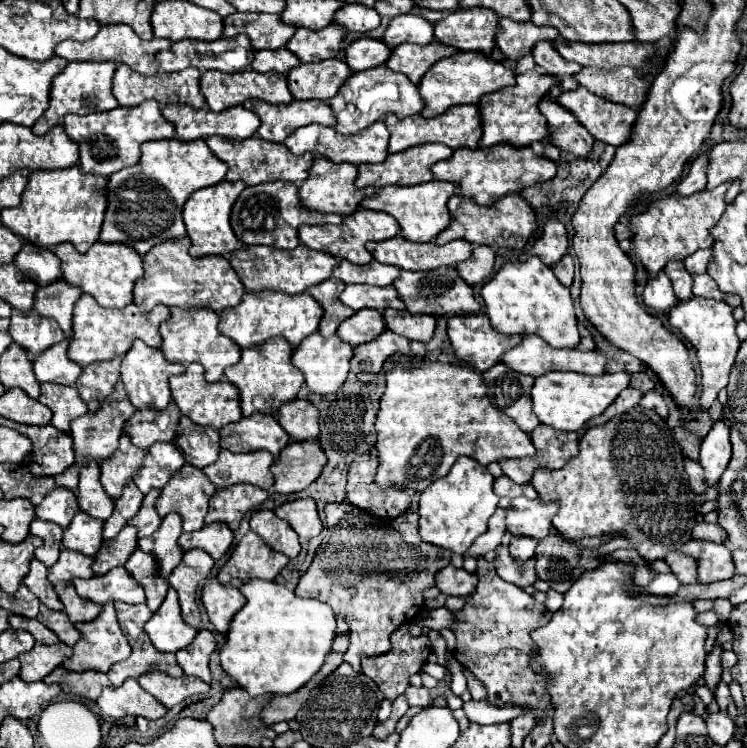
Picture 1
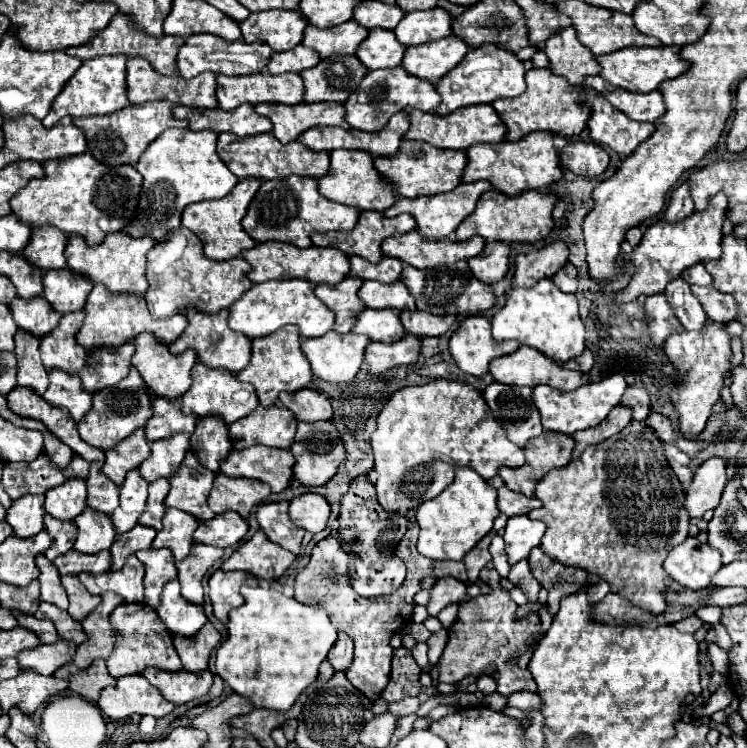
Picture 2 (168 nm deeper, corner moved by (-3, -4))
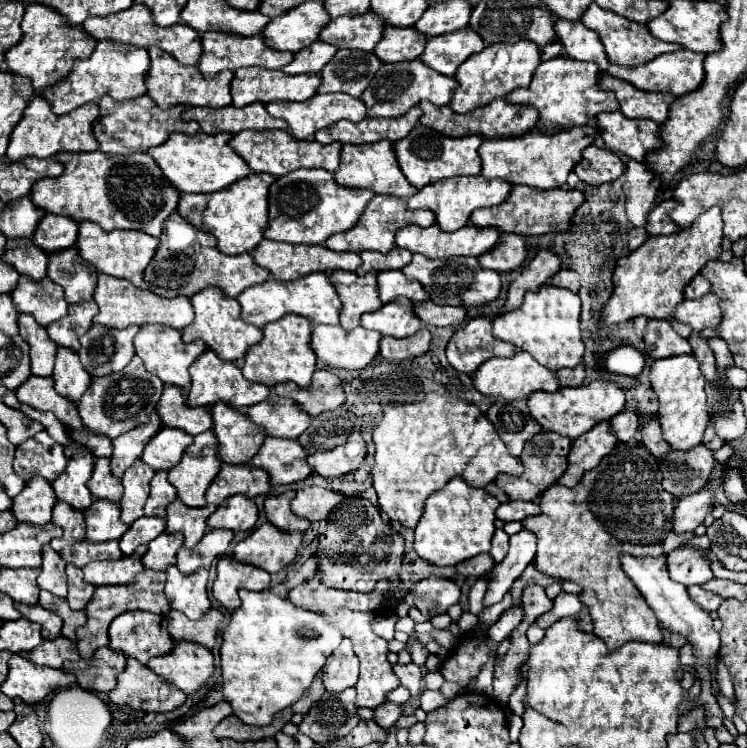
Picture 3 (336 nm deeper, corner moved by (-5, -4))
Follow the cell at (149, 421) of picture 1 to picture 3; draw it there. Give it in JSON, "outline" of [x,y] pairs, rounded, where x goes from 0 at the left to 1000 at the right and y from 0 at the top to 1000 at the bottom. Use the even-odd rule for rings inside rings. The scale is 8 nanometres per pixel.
{"outline":[[[222,516],[209,543],[220,570],[241,572],[257,583],[284,572],[281,545],[254,545],[249,537],[249,524],[236,516]]]}

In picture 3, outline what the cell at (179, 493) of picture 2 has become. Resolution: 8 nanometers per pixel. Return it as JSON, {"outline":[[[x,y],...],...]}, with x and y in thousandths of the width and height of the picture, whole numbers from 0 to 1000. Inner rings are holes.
{"outline":[[[284,575],[260,583],[244,615],[225,628],[225,644],[238,655],[238,666],[252,676],[273,676],[273,658],[295,628],[292,588]]]}

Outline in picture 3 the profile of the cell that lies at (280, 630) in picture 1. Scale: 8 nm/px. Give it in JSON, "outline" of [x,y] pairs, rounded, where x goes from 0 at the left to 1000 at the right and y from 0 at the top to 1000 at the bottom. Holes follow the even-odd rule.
{"outline":[[[321,789],[321,802],[321,813],[311,818],[308,834],[297,842],[297,928],[321,965],[356,971],[369,952],[391,944],[407,928],[458,850],[431,824],[396,813],[361,789]]]}

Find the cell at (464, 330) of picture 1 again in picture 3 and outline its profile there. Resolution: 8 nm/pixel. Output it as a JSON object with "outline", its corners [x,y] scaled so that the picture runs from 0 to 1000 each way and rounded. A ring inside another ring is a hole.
{"outline":[[[648,422],[632,425],[624,436],[613,439],[600,457],[597,476],[605,492],[621,500],[635,500],[637,492],[661,476],[685,476],[691,465],[659,449],[659,430]]]}

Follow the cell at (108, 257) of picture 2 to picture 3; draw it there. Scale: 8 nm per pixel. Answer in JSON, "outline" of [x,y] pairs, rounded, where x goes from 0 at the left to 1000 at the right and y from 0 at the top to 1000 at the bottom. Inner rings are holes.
{"outline":[[[120,294],[107,297],[107,310],[104,310],[104,332],[107,332],[107,345],[129,356],[131,364],[174,374],[179,382],[190,385],[190,369],[193,358],[203,348],[209,332],[212,332],[212,318],[203,318],[195,310],[182,310],[182,307],[153,307],[153,310],[139,310],[134,302],[129,302]]]}

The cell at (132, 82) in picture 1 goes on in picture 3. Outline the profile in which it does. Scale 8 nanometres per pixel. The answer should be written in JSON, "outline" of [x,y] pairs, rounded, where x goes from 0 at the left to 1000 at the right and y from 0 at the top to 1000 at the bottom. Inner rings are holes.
{"outline":[[[198,64],[201,70],[201,99],[198,99],[198,128],[217,144],[225,147],[236,139],[246,139],[246,142],[278,142],[278,144],[297,144],[311,139],[311,128],[308,128],[308,110],[313,104],[311,94],[300,94],[295,99],[289,99],[286,104],[276,104],[265,88],[244,88],[236,83],[236,78],[230,78],[225,70],[220,70],[217,64]]]}

